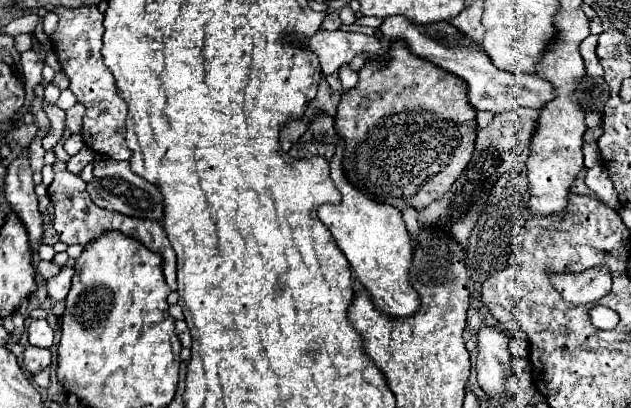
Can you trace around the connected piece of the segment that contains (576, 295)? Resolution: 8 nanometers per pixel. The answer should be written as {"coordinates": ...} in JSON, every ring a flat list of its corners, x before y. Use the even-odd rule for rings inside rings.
{"coordinates":[[594,266,580,274,550,274,550,280,562,298,572,304,594,304,612,288,608,266]]}

